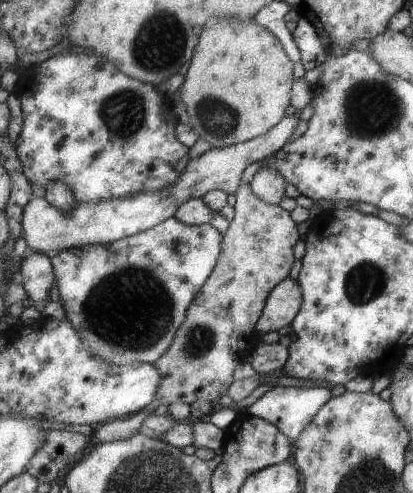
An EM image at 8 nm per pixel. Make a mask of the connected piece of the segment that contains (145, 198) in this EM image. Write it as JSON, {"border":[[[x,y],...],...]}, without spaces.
{"border":[[[287,114],[272,130],[254,140],[224,148],[211,148],[193,158],[178,182],[164,190],[150,190],[106,202],[77,202],[72,210],[61,211],[46,197],[34,197],[23,207],[22,230],[29,251],[53,255],[74,246],[110,244],[133,234],[154,228],[156,224],[176,216],[180,222],[203,225],[212,222],[218,212],[212,210],[203,196],[216,189],[236,195],[242,181],[266,156],[274,155],[292,136],[299,118]]]}

